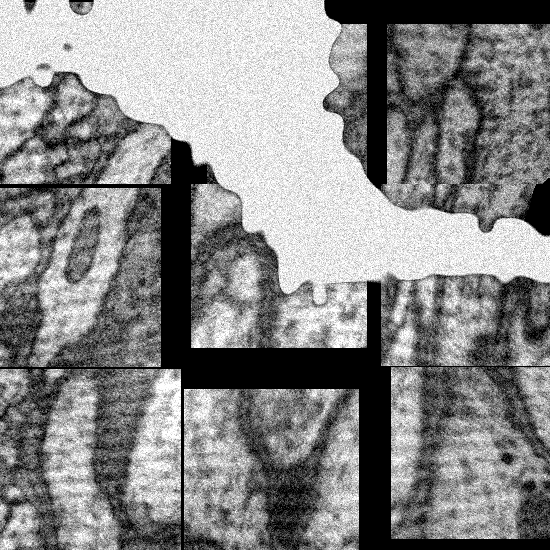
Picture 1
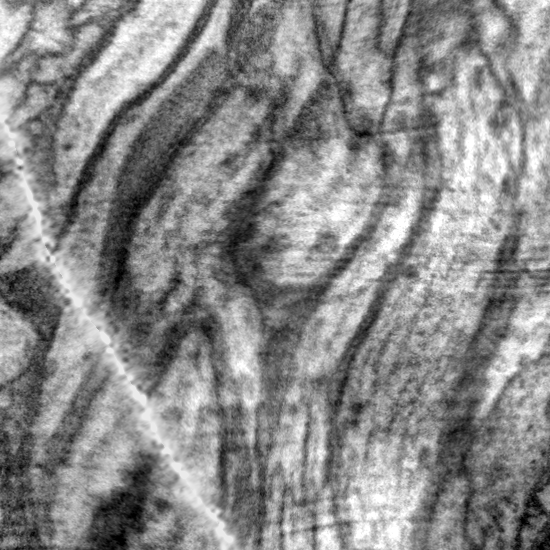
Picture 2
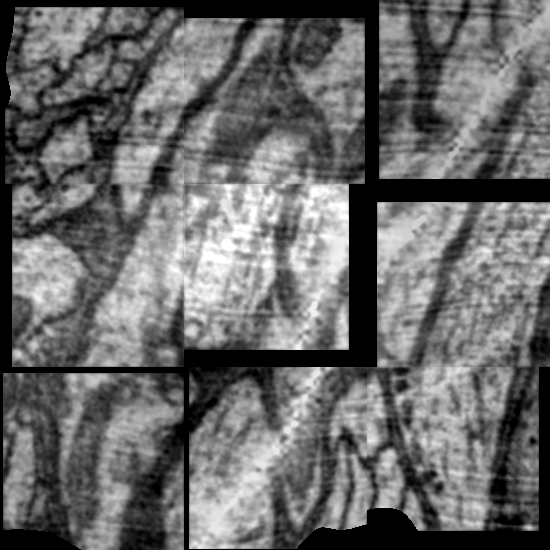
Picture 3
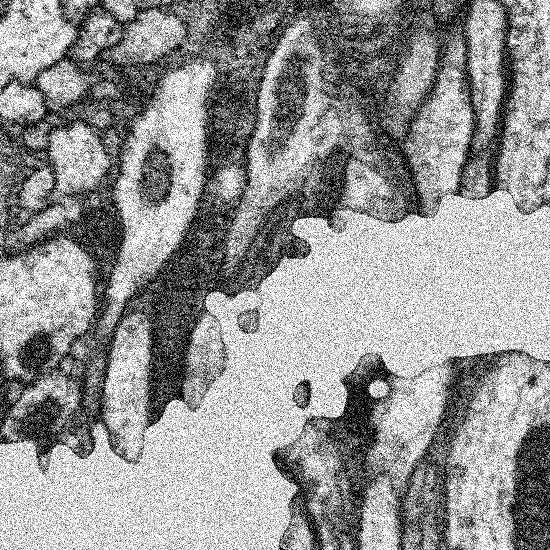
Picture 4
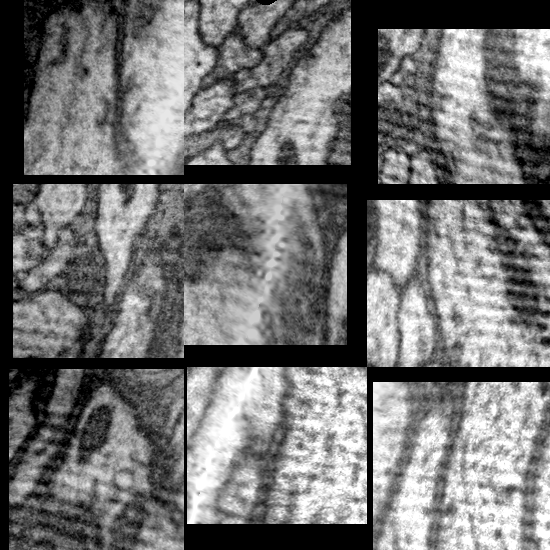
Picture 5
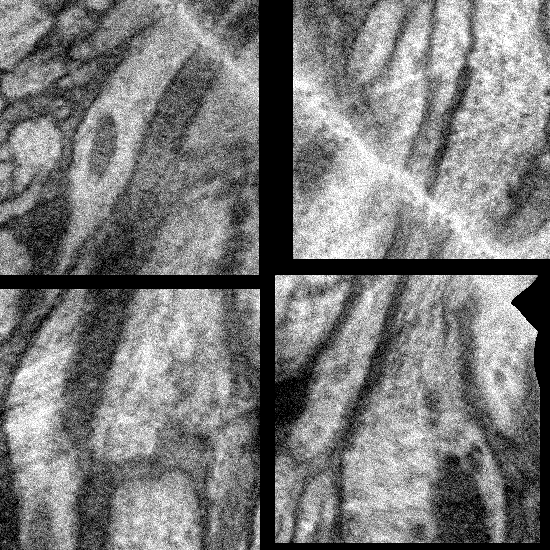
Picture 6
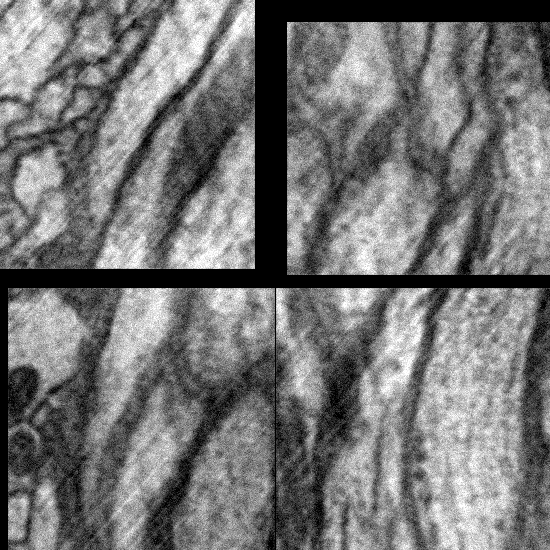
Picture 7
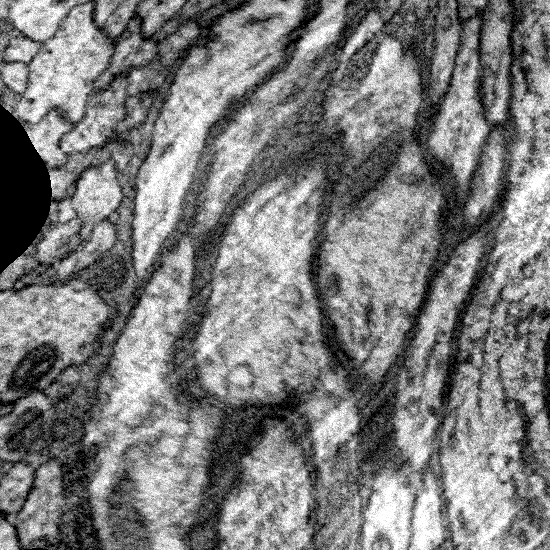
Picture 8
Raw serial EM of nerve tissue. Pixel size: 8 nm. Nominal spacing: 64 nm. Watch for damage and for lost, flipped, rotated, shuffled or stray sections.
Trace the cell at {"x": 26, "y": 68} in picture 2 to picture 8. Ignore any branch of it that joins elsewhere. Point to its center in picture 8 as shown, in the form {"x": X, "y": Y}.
{"x": 104, "y": 110}

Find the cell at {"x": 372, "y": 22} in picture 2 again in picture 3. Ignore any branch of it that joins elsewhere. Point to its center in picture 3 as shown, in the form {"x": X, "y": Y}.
{"x": 468, "y": 82}

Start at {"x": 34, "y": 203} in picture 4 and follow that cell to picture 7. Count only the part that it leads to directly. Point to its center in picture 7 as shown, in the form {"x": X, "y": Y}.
{"x": 0, "y": 232}

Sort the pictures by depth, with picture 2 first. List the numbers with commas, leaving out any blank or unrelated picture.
2, 7, 3, 8, 5, 6, 1, 4

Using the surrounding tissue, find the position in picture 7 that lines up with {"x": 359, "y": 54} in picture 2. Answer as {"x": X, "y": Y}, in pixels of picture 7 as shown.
{"x": 444, "y": 70}

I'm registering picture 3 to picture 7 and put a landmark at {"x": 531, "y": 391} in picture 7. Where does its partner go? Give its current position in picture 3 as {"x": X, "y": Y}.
{"x": 542, "y": 339}

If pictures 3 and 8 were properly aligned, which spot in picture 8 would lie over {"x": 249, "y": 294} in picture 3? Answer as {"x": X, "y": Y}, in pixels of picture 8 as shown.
{"x": 301, "y": 339}

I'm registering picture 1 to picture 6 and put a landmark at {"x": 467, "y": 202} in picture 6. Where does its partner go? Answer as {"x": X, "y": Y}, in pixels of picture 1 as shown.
{"x": 474, "y": 283}

